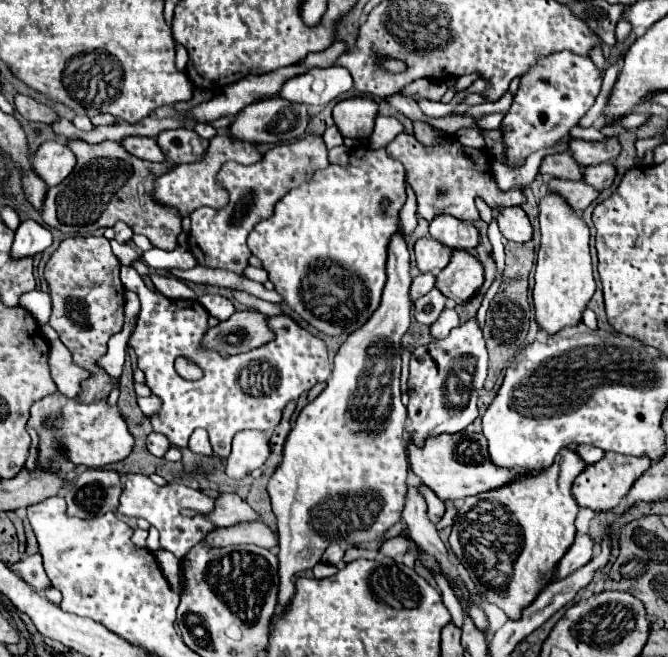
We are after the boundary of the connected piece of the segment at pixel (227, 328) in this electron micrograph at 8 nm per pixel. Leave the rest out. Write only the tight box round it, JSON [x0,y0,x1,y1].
[201,310,273,356]

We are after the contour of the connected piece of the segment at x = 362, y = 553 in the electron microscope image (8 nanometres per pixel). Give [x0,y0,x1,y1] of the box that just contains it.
[343,546,379,562]

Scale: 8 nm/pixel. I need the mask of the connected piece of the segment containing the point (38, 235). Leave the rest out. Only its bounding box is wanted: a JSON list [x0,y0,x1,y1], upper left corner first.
[13,220,53,258]

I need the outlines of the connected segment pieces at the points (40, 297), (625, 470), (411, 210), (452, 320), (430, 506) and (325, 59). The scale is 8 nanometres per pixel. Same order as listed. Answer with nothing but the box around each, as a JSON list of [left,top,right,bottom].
[[19,288,51,326],[573,456,651,510],[399,186,417,236],[431,308,459,338],[417,486,445,524],[298,41,346,68]]

